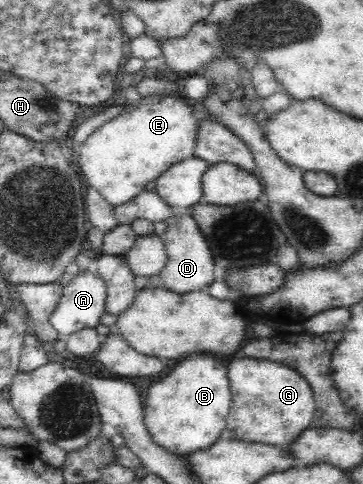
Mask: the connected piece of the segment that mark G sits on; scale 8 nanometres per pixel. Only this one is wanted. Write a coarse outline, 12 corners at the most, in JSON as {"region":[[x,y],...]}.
{"region":[[255,358],[227,368],[227,434],[287,448],[316,410],[295,369]]}

